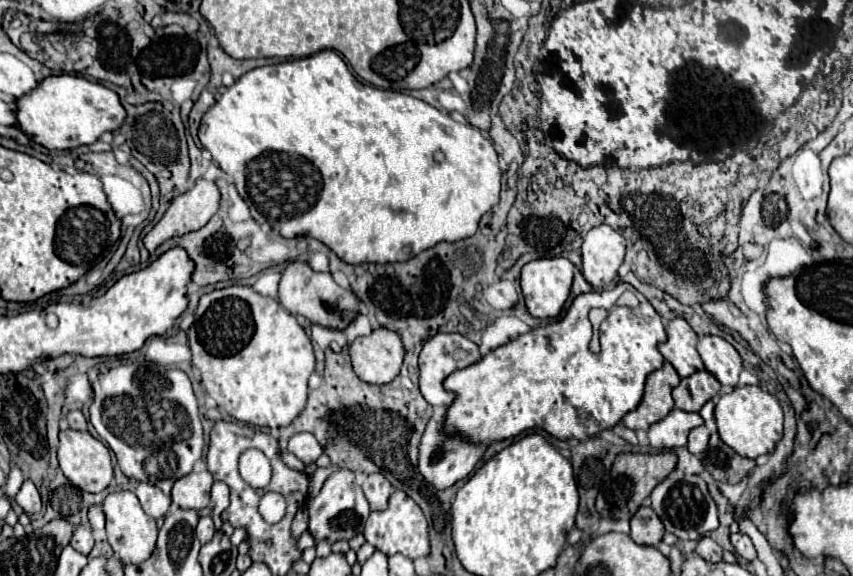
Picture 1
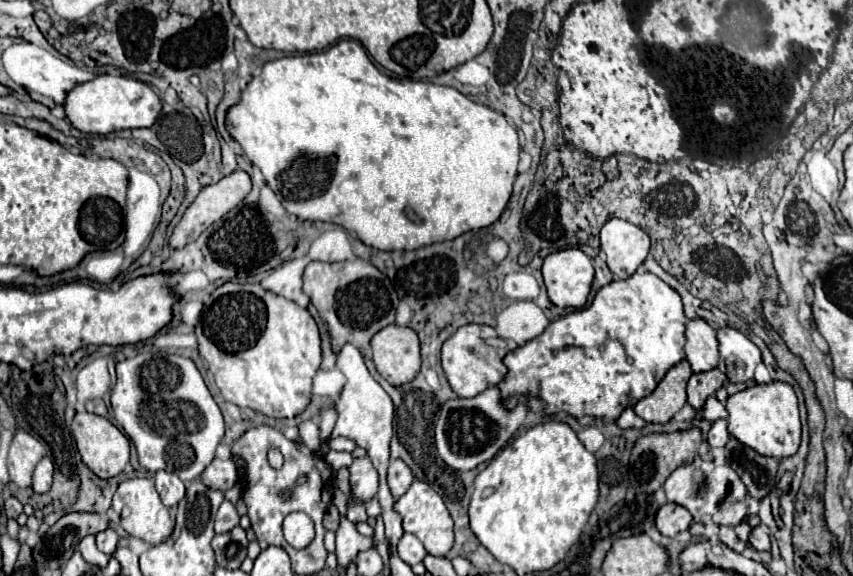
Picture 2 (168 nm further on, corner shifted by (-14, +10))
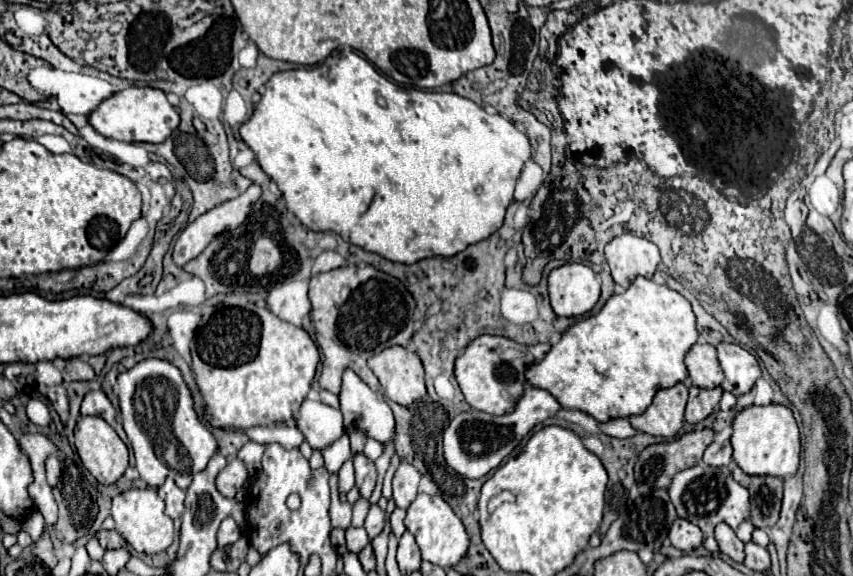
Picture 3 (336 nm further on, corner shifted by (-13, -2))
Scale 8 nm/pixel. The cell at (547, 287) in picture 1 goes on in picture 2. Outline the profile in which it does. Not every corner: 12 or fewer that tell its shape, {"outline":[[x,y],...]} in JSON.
{"outline":[[580,248],[544,258],[544,284],[560,308],[582,308],[594,266]]}

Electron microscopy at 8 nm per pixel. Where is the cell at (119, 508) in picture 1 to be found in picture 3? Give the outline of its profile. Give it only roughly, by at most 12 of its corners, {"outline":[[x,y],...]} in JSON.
{"outline":[[155,488],[113,498],[117,532],[143,554],[173,542]]}

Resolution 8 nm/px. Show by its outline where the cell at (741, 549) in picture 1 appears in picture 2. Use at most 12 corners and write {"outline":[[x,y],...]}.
{"outline":[[762,526],[752,528],[748,544],[758,552],[770,550],[770,536]]}

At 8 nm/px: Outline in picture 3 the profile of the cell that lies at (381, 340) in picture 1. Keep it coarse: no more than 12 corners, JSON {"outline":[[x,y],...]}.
{"outline":[[385,348],[369,360],[389,400],[413,404],[427,392],[411,348]]}

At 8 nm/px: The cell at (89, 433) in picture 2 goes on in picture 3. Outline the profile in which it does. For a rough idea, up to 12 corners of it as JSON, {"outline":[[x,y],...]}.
{"outline":[[99,416],[75,426],[75,448],[99,484],[129,466],[117,432]]}

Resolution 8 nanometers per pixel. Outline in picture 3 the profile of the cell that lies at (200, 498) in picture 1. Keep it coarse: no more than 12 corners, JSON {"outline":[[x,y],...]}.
{"outline":[[237,458],[215,478],[217,490],[225,498],[235,498],[247,470]]}

